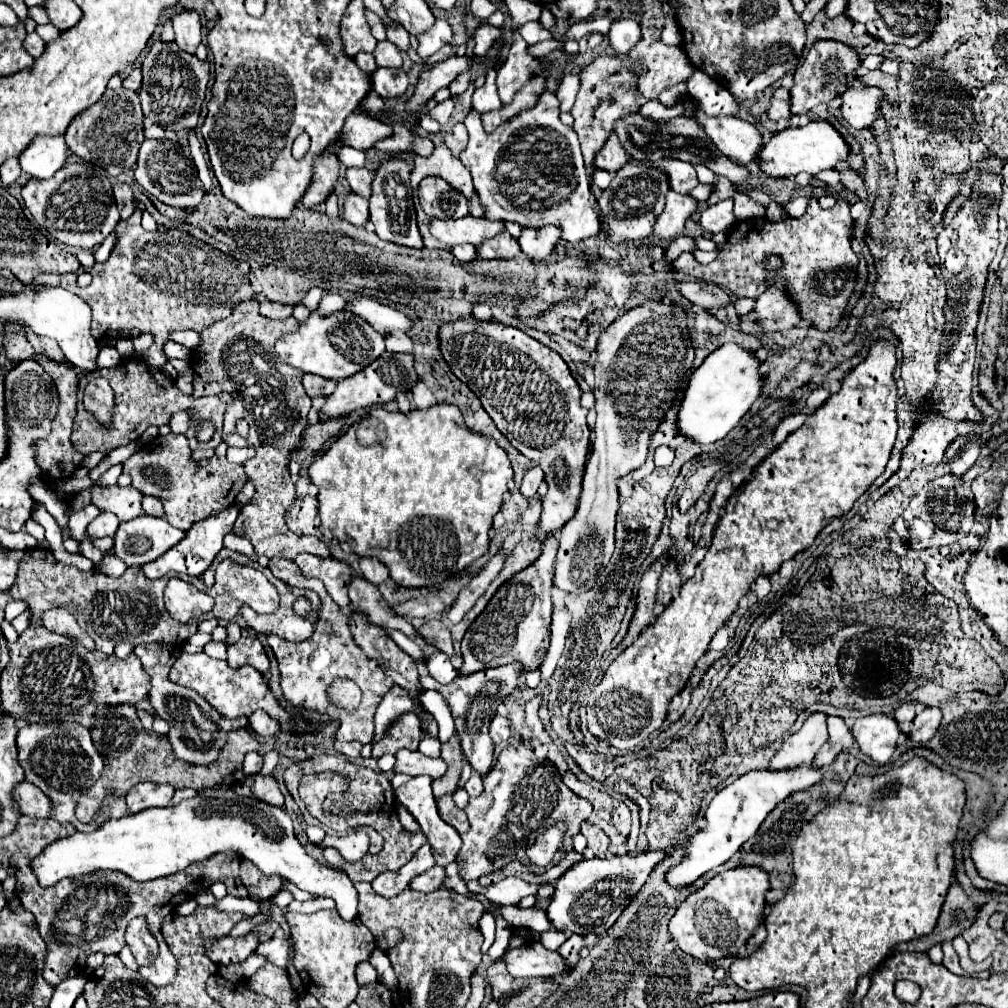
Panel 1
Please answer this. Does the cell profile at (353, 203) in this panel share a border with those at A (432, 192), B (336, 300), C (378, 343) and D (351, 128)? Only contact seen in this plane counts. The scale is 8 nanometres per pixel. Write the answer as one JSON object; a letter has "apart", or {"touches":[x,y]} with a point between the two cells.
{"A":"apart","B":"apart","C":"apart","D":"apart"}

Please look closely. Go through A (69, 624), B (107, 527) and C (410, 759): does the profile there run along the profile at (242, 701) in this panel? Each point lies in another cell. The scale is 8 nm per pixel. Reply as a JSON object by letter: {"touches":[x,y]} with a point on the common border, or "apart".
{"A":"apart","B":"apart","C":"apart"}

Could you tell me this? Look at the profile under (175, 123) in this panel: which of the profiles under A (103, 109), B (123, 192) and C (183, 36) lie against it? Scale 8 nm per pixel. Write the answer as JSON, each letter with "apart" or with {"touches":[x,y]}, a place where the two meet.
{"A":{"touches":[140,104]},"B":"apart","C":{"touches":[182,48]}}

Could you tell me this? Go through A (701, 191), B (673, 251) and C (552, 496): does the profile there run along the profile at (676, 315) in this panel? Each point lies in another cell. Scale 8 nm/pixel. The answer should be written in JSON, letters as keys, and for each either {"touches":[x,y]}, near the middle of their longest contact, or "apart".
{"A":"apart","B":"apart","C":{"touches":[582,481]}}

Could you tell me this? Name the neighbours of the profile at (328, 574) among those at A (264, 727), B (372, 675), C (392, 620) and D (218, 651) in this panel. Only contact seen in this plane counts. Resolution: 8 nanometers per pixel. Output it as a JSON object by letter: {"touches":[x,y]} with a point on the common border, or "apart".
{"A":"apart","B":{"touches":[322,584]},"C":{"touches":[347,591]},"D":"apart"}

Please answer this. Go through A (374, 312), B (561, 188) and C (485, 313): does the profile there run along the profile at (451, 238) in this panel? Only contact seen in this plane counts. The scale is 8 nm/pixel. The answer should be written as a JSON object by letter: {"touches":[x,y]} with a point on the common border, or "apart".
{"A":"apart","B":{"touches":[494,220]},"C":"apart"}

